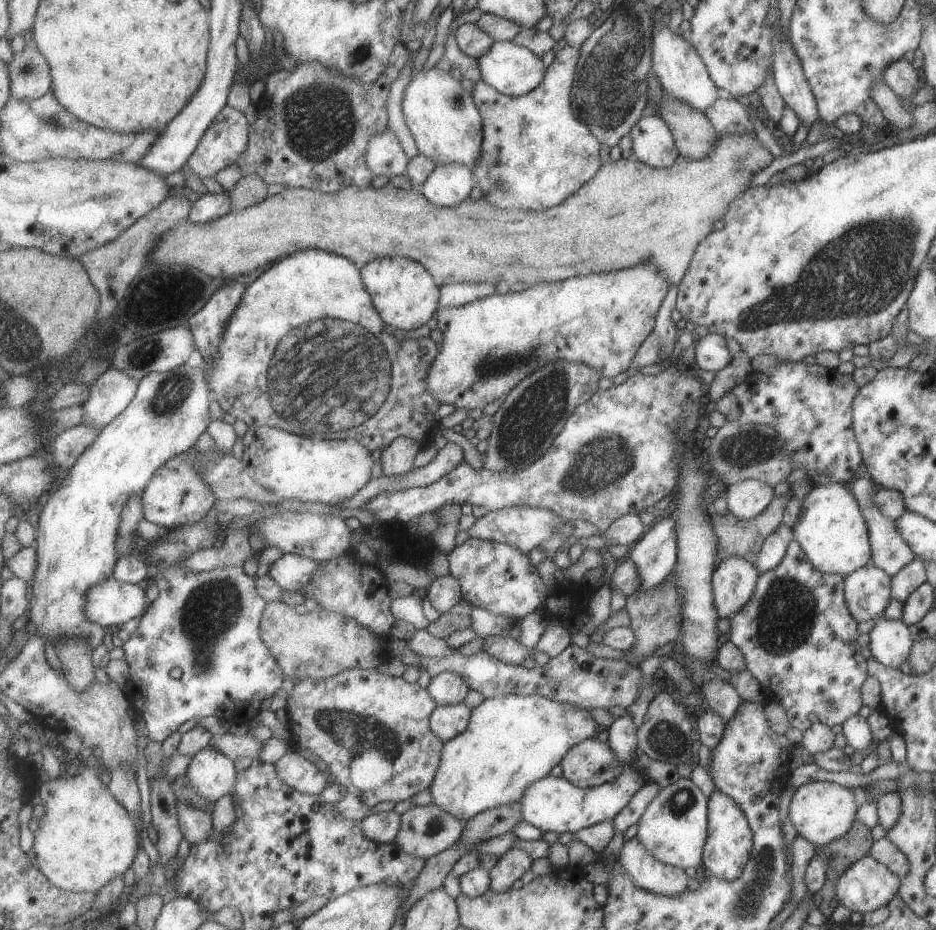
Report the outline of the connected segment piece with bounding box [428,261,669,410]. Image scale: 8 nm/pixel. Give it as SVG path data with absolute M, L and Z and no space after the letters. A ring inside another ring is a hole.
M645 261L629 268L629 270L619 270L619 272L609 272L609 274L591 273L567 279L565 282L557 282L557 284L543 282L539 286L531 286L523 294L508 292L505 295L501 295L495 293L492 297L476 300L474 303L469 303L459 308L442 307L436 315L438 316L439 329L443 334L443 342L440 344L440 352L436 360L433 361L432 370L428 376L428 389L439 399L441 404L450 404L456 409L471 410L471 408L482 409L489 402L493 402L493 400L497 400L497 398L501 398L505 394L507 396L525 377L532 375L532 372L543 368L547 363L557 359L587 363L598 371L601 377L613 379L614 376L632 366L632 358L636 356L637 349L647 340L648 334L652 332L655 315L667 292L668 286L666 276L660 273L651 261Z

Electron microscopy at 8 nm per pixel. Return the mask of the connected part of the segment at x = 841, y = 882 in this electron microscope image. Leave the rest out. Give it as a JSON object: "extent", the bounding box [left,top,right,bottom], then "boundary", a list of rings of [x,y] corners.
{"extent":[834,854,900,914],"boundary":[[[867,854],[854,862],[843,874],[836,878],[834,896],[845,908],[859,914],[868,913],[880,906],[886,905],[896,894],[900,878],[893,874],[884,864]]]}

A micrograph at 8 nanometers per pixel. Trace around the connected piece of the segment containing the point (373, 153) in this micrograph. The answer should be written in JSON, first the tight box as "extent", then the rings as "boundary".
{"extent":[367,127,410,180],"boundary":[[[389,127],[369,141],[367,160],[377,176],[385,175],[389,180],[405,175],[410,163],[397,134]]]}

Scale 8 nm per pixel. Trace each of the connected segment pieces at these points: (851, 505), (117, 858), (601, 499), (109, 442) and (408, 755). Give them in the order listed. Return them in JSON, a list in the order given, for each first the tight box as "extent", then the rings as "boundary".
[{"extent":[791,484,871,577],"boundary":[[[846,484],[812,486],[809,493],[802,498],[798,519],[791,530],[794,534],[793,540],[797,541],[809,564],[819,569],[821,574],[844,577],[870,563],[871,547],[867,525]]]},{"extent":[33,757,142,892],"boundary":[[[87,757],[87,769],[77,772],[72,777],[56,777],[42,784],[38,796],[46,811],[39,818],[39,827],[35,831],[35,843],[33,851],[38,866],[45,876],[60,889],[74,892],[99,892],[114,878],[122,877],[129,866],[136,860],[137,853],[141,848],[142,833],[135,828],[135,819],[130,812],[121,804],[121,801],[112,793],[108,785],[99,780],[98,768]]]},{"extent":[360,365,706,534],"boundary":[[[680,365],[677,368],[667,367],[656,375],[643,375],[638,372],[627,377],[625,382],[619,385],[605,390],[597,389],[589,398],[589,402],[575,409],[548,452],[527,469],[497,472],[486,466],[473,469],[473,466],[461,463],[439,482],[394,493],[382,492],[360,509],[367,510],[381,523],[398,525],[408,523],[425,513],[434,513],[449,503],[459,503],[465,508],[481,505],[489,512],[525,505],[554,510],[554,513],[560,514],[566,521],[587,520],[603,534],[616,518],[627,513],[637,515],[640,511],[646,511],[663,496],[675,490],[678,470],[674,463],[674,449],[678,446],[678,439],[687,441],[688,438],[694,438],[693,434],[699,426],[699,417],[703,417],[706,392],[706,386],[697,378],[687,376],[685,371],[686,367]]]},{"extent":[28,349,213,650],"boundary":[[[195,349],[195,352],[191,355],[189,362],[174,368],[173,370],[164,373],[151,373],[146,376],[139,385],[137,394],[133,399],[133,402],[119,415],[116,416],[101,433],[101,436],[94,442],[80,457],[77,464],[66,474],[62,475],[62,478],[58,482],[58,486],[51,492],[50,498],[46,502],[46,505],[42,508],[40,518],[38,520],[39,528],[35,530],[35,543],[37,552],[39,552],[39,565],[36,566],[36,577],[31,584],[31,607],[29,610],[28,618],[36,626],[36,630],[39,631],[45,638],[46,642],[55,648],[60,641],[64,639],[70,639],[75,641],[76,639],[84,639],[92,650],[95,650],[97,646],[103,644],[105,640],[105,628],[102,624],[92,621],[87,614],[87,593],[88,590],[96,584],[103,583],[107,579],[111,579],[114,576],[114,570],[116,564],[119,562],[118,550],[116,549],[116,542],[120,535],[120,526],[122,523],[122,514],[124,512],[124,506],[128,504],[129,497],[132,494],[141,493],[144,494],[144,490],[147,489],[148,484],[152,481],[153,475],[156,475],[156,470],[160,469],[169,459],[179,456],[184,452],[189,452],[195,448],[201,435],[205,433],[205,428],[209,428],[211,424],[211,412],[209,412],[209,404],[213,400],[212,390],[206,377],[206,358],[201,354],[199,349]]]},{"extent":[287,668,446,807],"boundary":[[[352,668],[344,670],[339,674],[326,678],[324,681],[315,681],[310,678],[298,682],[293,686],[290,696],[287,698],[287,714],[291,719],[291,732],[297,748],[308,748],[313,754],[322,759],[328,766],[336,783],[346,787],[348,792],[353,792],[361,797],[370,807],[377,806],[383,801],[399,802],[407,798],[413,798],[425,788],[431,788],[435,777],[440,769],[442,754],[446,742],[432,729],[431,717],[433,711],[438,707],[438,702],[433,698],[428,688],[419,686],[418,683],[409,683],[403,678],[397,678],[381,672],[379,669]]]}]

